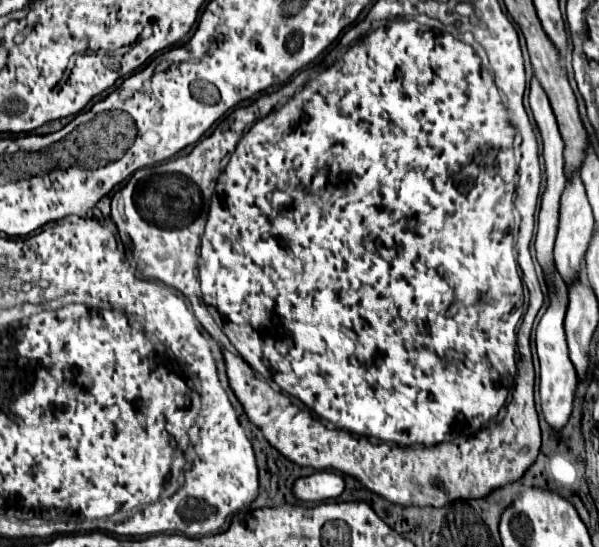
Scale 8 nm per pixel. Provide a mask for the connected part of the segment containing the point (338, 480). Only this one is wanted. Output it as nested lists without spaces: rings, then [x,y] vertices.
[[[320,470],[314,472],[312,476],[300,478],[294,484],[294,494],[300,500],[308,500],[308,502],[322,502],[328,498],[338,498],[344,490],[344,478],[336,472],[328,472],[328,470]]]

